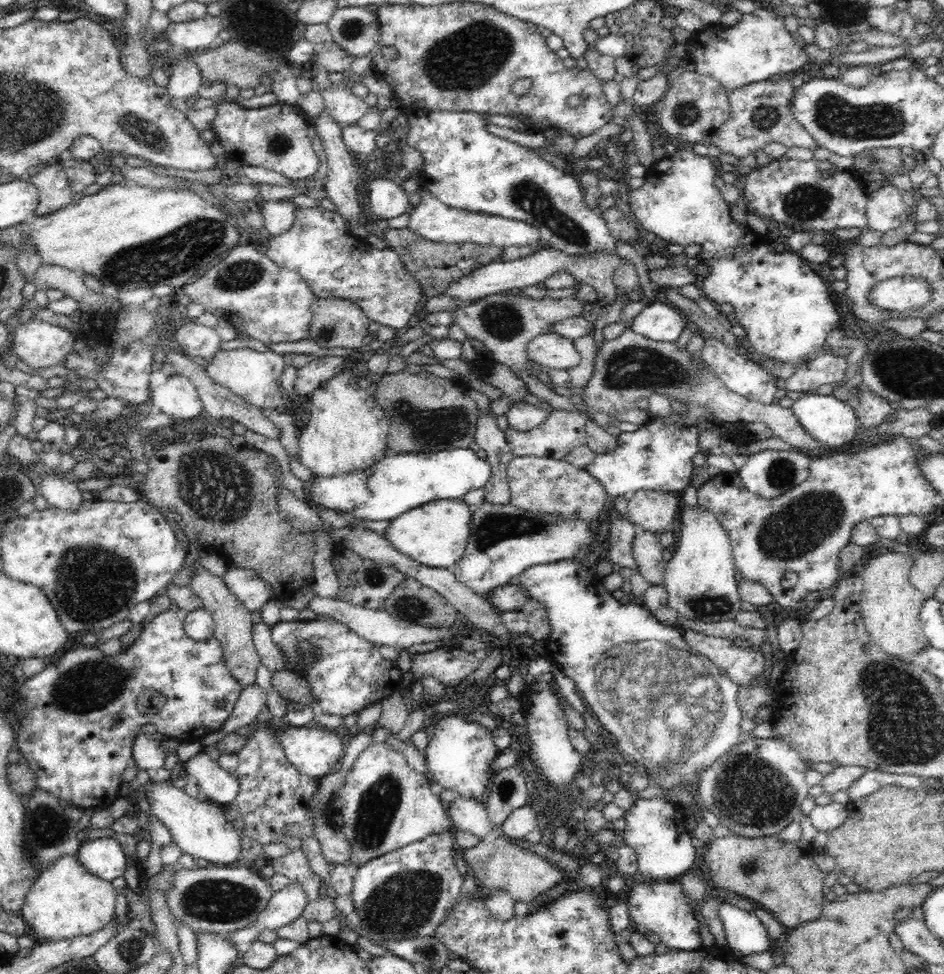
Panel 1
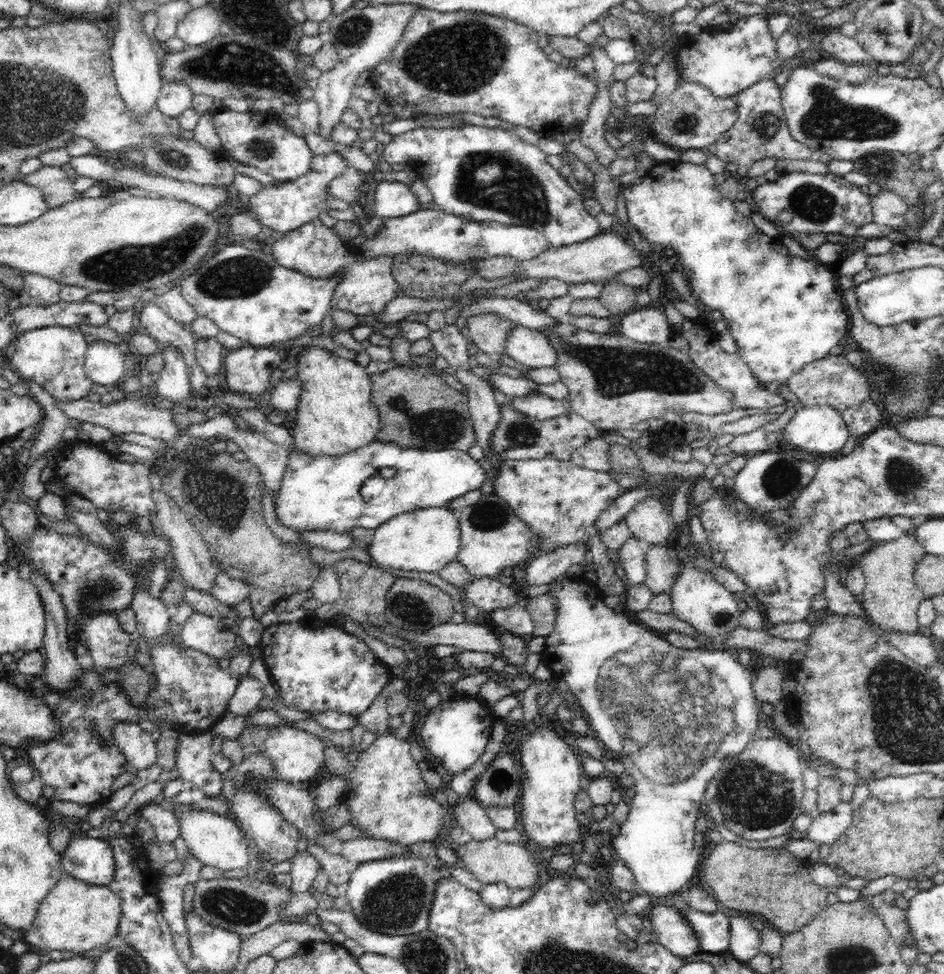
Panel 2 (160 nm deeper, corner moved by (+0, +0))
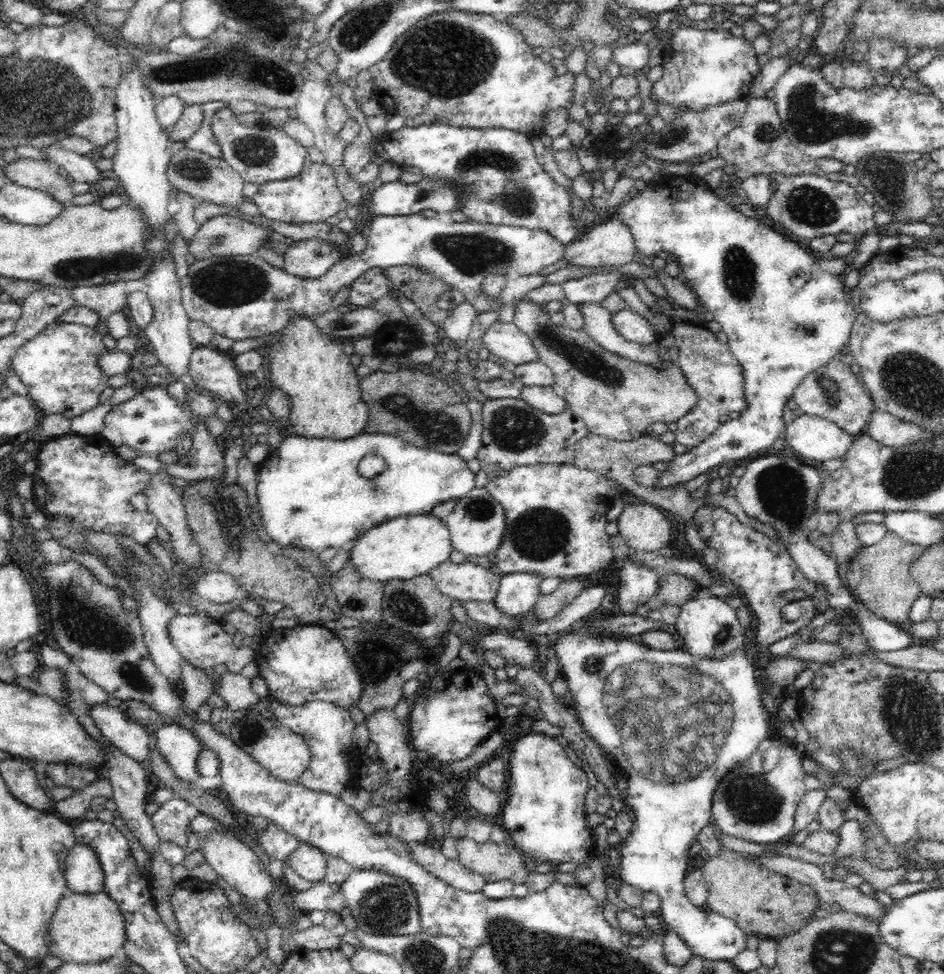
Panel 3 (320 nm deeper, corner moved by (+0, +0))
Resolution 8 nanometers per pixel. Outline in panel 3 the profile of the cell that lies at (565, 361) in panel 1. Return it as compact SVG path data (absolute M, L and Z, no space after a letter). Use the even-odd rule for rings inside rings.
M495 321L482 336L482 345L490 351L493 359L509 360L520 366L539 360L532 341L511 322Z

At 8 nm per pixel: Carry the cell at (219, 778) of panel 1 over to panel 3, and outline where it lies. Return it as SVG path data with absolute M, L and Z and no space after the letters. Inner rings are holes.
M162 725L151 734L156 738L156 748L168 761L178 778L196 782L200 774L196 770L196 757L203 747L199 738L189 730L178 725Z

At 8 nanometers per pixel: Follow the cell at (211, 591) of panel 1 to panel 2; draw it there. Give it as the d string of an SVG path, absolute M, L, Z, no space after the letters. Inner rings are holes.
M155 493L153 501L157 511L155 514L156 528L160 528L172 545L172 558L178 564L178 572L182 575L183 583L186 587L211 594L212 584L215 583L216 575L220 570L213 563L213 556L210 555L202 535L196 530L196 527L192 526L192 523L188 522L186 515L180 511L176 503L170 502L169 497L164 496L164 493Z

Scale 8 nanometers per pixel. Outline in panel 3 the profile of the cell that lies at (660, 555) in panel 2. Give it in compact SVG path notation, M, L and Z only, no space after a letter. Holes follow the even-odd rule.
M678 573L670 574L666 580L660 580L658 585L660 588L656 594L645 602L649 611L666 604L680 606L698 589L694 580Z

